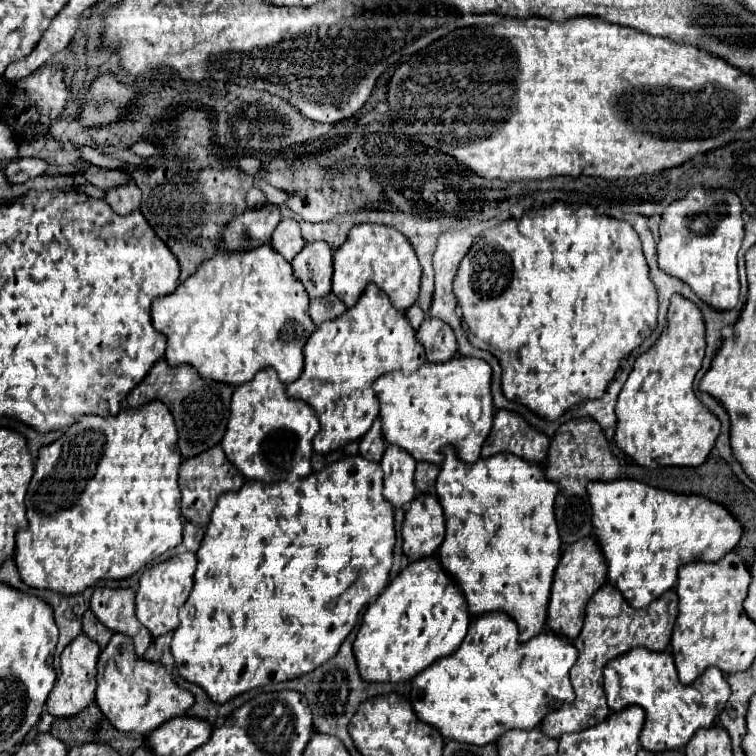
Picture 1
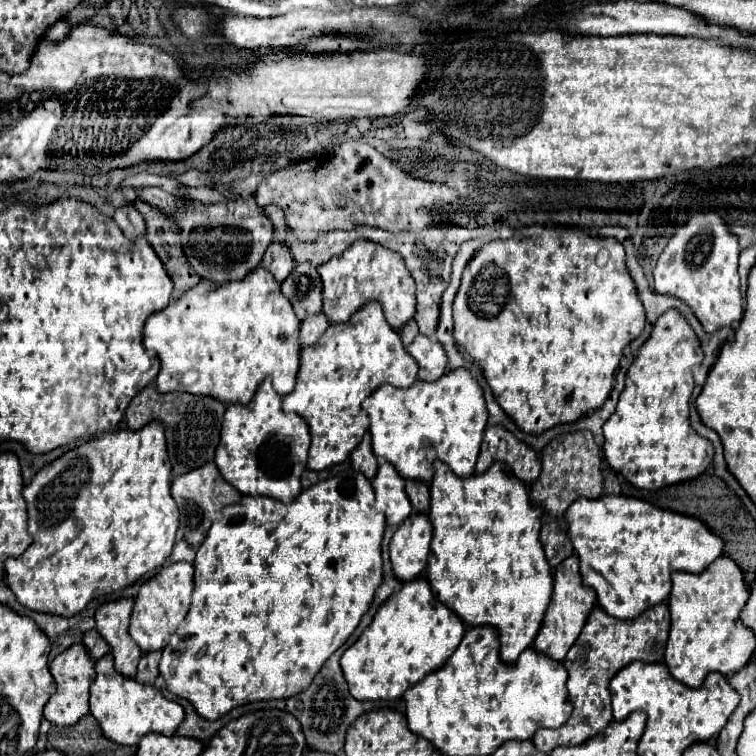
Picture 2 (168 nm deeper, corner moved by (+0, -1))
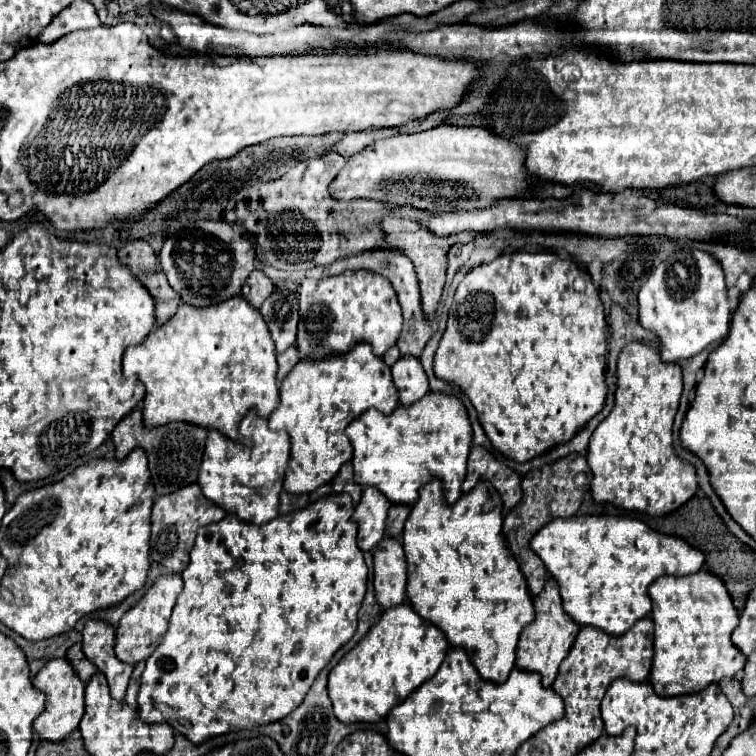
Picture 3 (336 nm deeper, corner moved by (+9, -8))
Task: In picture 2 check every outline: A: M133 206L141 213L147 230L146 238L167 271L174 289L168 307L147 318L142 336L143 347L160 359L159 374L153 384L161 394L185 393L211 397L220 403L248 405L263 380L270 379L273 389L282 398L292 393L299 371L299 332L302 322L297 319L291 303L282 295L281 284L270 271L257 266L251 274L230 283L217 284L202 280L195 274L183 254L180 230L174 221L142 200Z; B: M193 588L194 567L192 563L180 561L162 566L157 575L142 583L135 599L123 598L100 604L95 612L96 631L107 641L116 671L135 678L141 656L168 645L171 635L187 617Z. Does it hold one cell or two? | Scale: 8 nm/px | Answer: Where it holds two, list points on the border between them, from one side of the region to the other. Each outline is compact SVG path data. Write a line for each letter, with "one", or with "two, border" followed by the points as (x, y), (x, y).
A: two, border (202, 280), (199, 280), (180, 297), (171, 301)
B: two, border (134, 599), (129, 616), (128, 632), (138, 648), (144, 653)

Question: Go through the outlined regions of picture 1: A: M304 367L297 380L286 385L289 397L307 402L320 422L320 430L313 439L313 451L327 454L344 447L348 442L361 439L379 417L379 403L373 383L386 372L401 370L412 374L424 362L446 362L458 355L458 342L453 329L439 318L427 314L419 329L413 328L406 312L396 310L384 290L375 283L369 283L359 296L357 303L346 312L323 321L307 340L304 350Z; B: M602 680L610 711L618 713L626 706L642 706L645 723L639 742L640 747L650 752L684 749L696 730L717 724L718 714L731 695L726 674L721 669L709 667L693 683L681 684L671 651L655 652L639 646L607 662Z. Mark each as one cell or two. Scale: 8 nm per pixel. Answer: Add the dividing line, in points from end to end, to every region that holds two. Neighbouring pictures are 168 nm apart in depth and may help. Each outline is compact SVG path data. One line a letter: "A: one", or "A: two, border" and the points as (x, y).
A: two, border (418, 329), (415, 337), (424, 349), (426, 360)
B: one

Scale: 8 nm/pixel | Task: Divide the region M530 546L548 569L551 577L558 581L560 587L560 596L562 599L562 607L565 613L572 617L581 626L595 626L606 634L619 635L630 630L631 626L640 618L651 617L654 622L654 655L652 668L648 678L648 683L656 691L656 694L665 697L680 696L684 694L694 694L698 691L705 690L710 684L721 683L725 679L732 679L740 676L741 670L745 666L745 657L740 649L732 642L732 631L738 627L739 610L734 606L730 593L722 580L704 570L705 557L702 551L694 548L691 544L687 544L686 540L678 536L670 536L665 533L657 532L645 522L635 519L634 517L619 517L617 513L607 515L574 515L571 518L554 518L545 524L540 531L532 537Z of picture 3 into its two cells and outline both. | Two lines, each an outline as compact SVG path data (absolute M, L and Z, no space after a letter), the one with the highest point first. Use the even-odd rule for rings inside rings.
M617 513L554 518L532 537L530 546L544 562L549 575L558 581L565 613L580 627L595 626L612 635L624 634L637 620L651 615L652 599L648 590L654 580L664 575L687 576L704 570L704 554L686 540L657 532L641 520L619 517Z
M707 570L687 576L660 576L648 590L652 599L654 655L648 683L665 697L694 694L710 684L740 676L745 657L732 642L739 610L722 580Z

